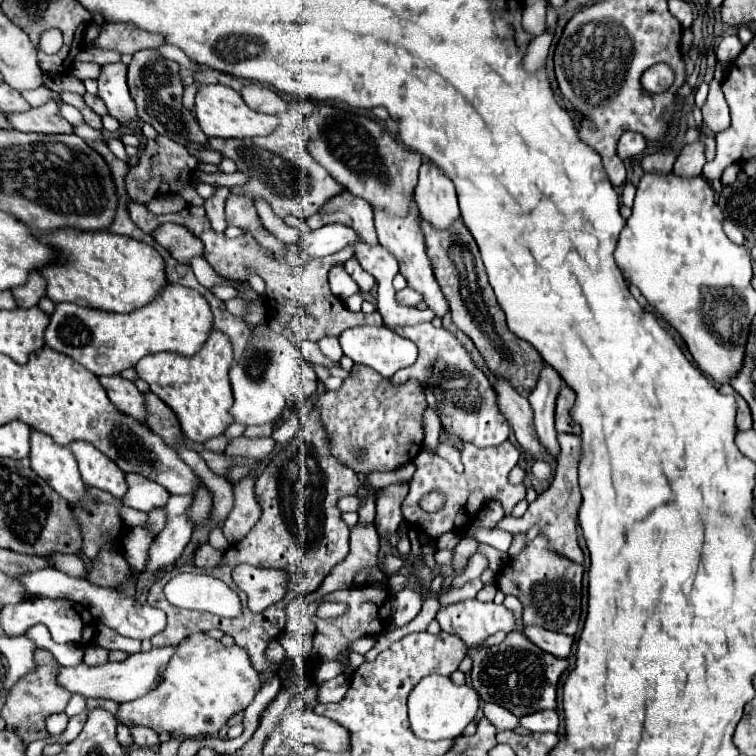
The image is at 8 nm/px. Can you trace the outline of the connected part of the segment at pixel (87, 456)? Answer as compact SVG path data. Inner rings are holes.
M74 441L74 445L70 445L70 451L78 461L86 485L102 489L116 499L122 499L126 495L126 475L122 473L122 469L118 469L118 465L114 465L114 461L102 457L102 453L94 449L94 445L86 445L86 441Z

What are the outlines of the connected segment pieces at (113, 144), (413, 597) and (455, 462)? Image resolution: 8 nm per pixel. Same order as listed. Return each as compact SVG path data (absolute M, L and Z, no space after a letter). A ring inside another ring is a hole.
M110 139L110 141L108 141L108 147L110 147L110 151L112 151L118 159L126 161L126 165L132 165L132 163L130 163L130 157L128 157L128 153L124 151L124 145L122 145L120 139Z
M402 589L392 597L390 605L392 605L392 613L390 613L392 627L404 627L420 613L422 595L414 589Z
M440 443L436 449L436 454L443 456L445 459L450 461L457 472L460 473L464 471L464 465L461 462L460 453L452 445Z

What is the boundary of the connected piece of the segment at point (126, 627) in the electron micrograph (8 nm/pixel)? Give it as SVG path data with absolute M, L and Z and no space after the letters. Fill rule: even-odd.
M42 569L42 571L34 571L28 575L20 577L22 585L26 585L26 591L30 597L50 597L50 599L70 599L74 603L84 605L102 625L110 627L112 631L116 631L122 637L130 637L130 639L150 639L156 633L160 633L166 627L166 613L162 613L162 609L150 607L148 603L138 603L132 597L124 597L122 593L114 591L114 589L104 589L98 585L92 585L86 579L76 579L70 577L58 569Z

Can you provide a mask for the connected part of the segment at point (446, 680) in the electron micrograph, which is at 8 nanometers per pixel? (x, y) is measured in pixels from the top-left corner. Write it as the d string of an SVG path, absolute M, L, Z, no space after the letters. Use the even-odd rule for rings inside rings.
M428 675L424 677L408 697L408 715L410 725L416 737L440 741L440 739L456 739L462 735L464 727L478 713L478 693L470 685L456 685L450 677L444 675Z

